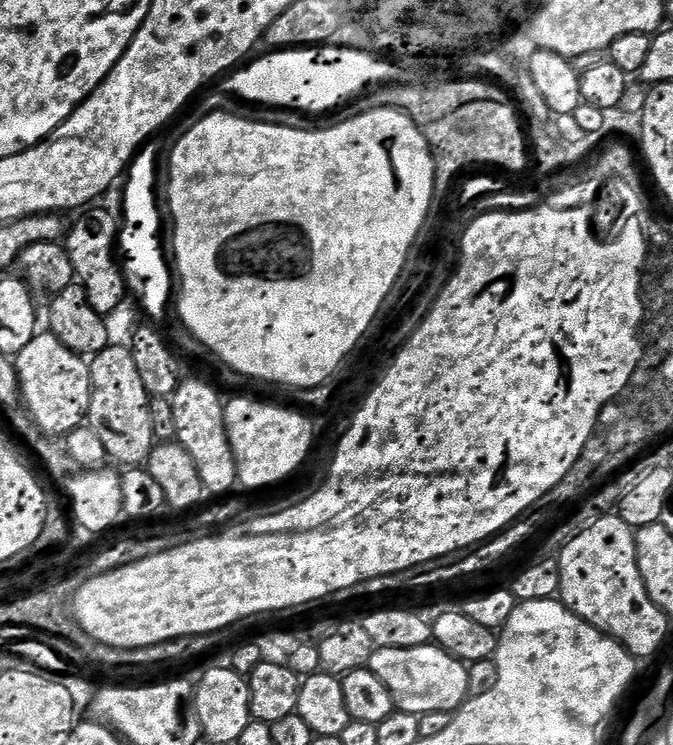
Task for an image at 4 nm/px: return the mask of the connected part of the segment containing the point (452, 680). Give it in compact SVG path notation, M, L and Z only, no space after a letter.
M432 642L413 648L376 648L367 668L378 674L381 682L386 682L393 705L398 706L399 711L415 716L435 712L454 714L470 696L468 665Z

